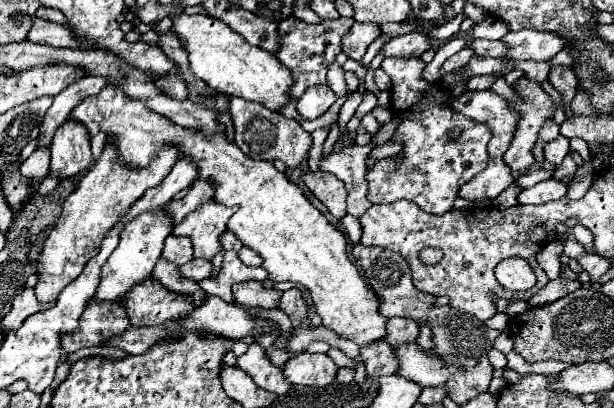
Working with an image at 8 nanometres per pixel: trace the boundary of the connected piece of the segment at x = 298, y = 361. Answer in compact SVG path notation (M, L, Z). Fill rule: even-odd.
M302 352L292 356L284 366L284 376L290 384L328 386L338 372L338 366L326 354Z

